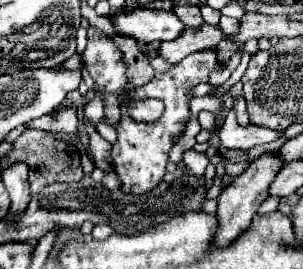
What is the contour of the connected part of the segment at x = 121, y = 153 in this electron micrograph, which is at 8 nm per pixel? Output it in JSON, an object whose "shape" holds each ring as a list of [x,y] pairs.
{"shape":[[[214,48],[194,52],[188,58],[184,58],[180,64],[176,64],[174,70],[166,74],[156,74],[146,86],[132,90],[134,98],[160,98],[166,104],[166,110],[162,118],[156,122],[134,122],[126,112],[122,114],[120,124],[116,128],[118,142],[112,146],[112,160],[114,160],[114,168],[120,180],[120,190],[124,194],[128,192],[144,194],[162,182],[166,174],[166,164],[168,164],[168,152],[172,148],[172,138],[184,130],[190,116],[188,102],[192,98],[190,96],[192,88],[198,82],[208,82],[208,74],[216,64],[218,60],[216,60]]]}

